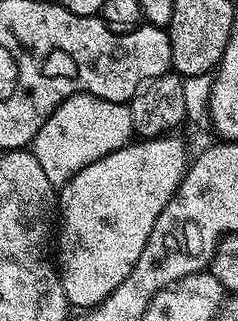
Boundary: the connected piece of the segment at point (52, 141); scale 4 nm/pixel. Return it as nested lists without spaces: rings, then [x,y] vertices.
[[[72,95],[38,129],[30,144],[33,155],[38,157],[38,165],[50,177],[53,185],[63,185],[75,177],[86,165],[94,165],[102,157],[122,149],[133,142],[132,118],[128,103],[115,103],[99,99],[93,95]]]

